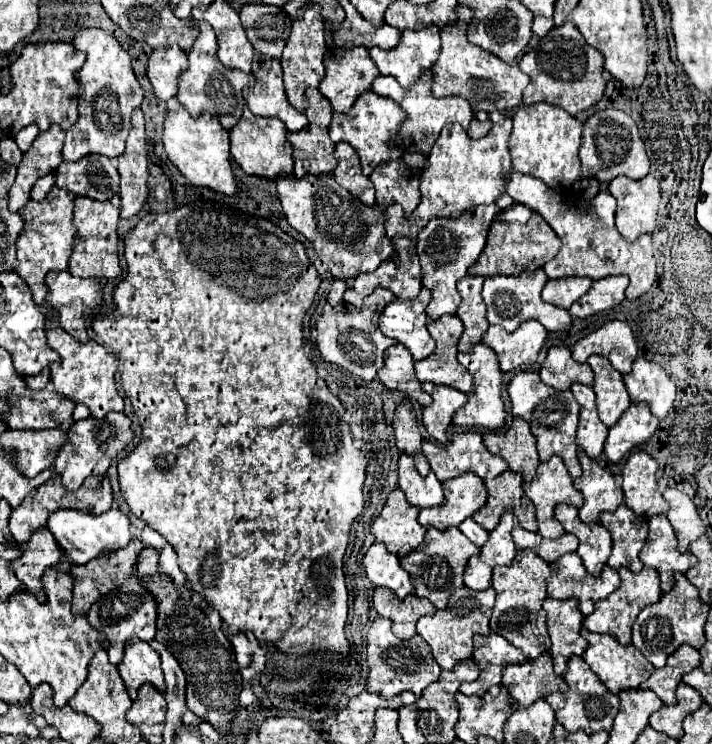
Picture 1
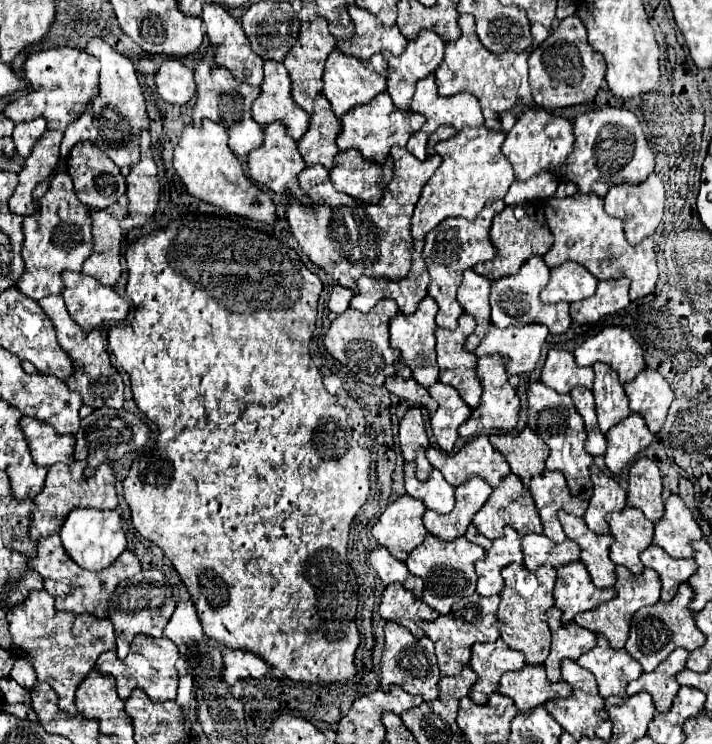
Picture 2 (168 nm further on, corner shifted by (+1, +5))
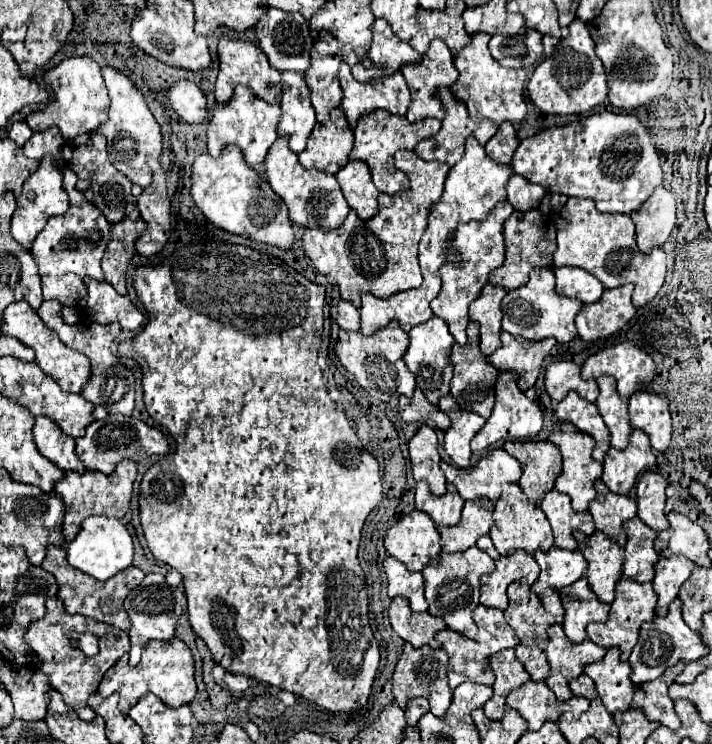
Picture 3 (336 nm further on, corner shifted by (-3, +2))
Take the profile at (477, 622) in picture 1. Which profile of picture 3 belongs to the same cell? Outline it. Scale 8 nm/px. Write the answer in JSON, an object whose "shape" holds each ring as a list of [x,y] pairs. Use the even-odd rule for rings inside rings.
{"shape":[[[480,604],[474,610],[474,622],[478,626],[478,634],[474,640],[464,638],[464,636],[456,634],[454,630],[442,630],[440,634],[436,634],[438,642],[442,642],[444,650],[448,652],[448,684],[452,690],[456,686],[460,686],[462,682],[468,682],[468,680],[476,682],[476,684],[492,686],[494,684],[494,672],[490,670],[490,656],[504,650],[504,648],[516,648],[520,644],[516,632],[504,620],[502,610],[492,610],[492,608],[486,608]]]}

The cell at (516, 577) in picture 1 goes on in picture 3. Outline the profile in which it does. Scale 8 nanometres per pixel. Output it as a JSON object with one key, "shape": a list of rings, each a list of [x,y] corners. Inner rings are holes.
{"shape":[[[524,578],[514,582],[508,588],[508,600],[510,600],[510,606],[508,606],[508,610],[504,610],[506,622],[516,630],[516,634],[520,638],[520,646],[516,648],[516,658],[524,664],[526,672],[530,674],[530,678],[534,682],[544,680],[550,674],[550,666],[548,666],[548,660],[546,660],[546,646],[548,646],[548,640],[550,640],[548,638],[548,628],[564,620],[564,610],[562,610],[560,596],[558,596],[556,590],[548,590],[548,594],[542,594],[542,596],[532,594],[532,590]]]}

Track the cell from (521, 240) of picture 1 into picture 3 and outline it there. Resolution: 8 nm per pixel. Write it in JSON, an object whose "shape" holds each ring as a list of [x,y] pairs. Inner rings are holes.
{"shape":[[[540,210],[514,212],[504,224],[504,238],[506,238],[506,260],[498,270],[490,274],[490,282],[494,286],[514,290],[528,282],[532,270],[552,268],[552,254],[556,250],[556,226],[554,220],[544,216]]]}

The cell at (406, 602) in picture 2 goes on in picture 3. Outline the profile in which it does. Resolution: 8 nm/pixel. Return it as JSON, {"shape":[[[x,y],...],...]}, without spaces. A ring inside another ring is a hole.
{"shape":[[[394,598],[390,608],[388,608],[390,624],[394,632],[410,642],[414,648],[430,646],[430,648],[440,648],[440,642],[436,640],[436,634],[440,630],[446,630],[446,622],[428,614],[428,612],[414,612],[408,606],[406,598]]]}

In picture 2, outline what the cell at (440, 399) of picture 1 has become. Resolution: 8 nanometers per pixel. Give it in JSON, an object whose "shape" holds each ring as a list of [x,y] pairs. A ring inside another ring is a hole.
{"shape":[[[440,381],[428,387],[428,391],[438,401],[438,409],[430,417],[434,437],[444,451],[452,451],[458,439],[458,425],[462,425],[464,419],[468,419],[470,407],[464,403],[464,399],[454,387],[448,387]]]}

